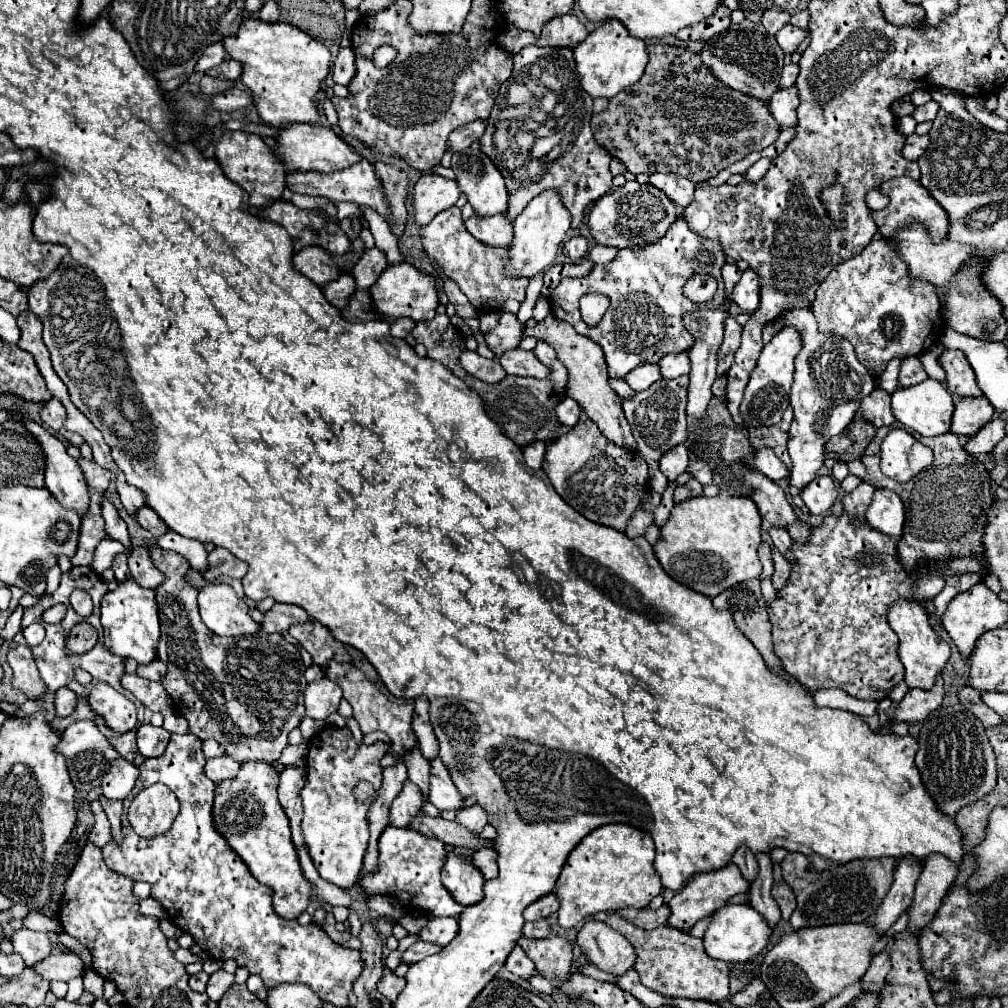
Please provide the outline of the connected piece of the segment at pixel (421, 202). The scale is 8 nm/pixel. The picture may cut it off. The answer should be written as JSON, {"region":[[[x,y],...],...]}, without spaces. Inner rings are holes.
{"region":[[[422,175],[414,185],[414,221],[418,227],[428,225],[440,211],[456,205],[460,197],[458,185],[440,175]]]}

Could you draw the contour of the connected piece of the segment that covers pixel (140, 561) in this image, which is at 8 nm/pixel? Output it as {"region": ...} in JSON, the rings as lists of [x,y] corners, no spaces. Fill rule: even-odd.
{"region":[[[132,549],[128,555],[128,565],[134,581],[142,587],[154,589],[162,581],[162,573],[158,573],[154,569],[154,563],[150,563],[150,553],[146,549]]]}

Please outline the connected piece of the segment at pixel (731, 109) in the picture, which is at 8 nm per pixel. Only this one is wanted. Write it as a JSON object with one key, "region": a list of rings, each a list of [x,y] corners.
{"region":[[[664,43],[648,45],[646,51],[650,53],[650,63],[642,79],[634,83],[634,87],[628,87],[626,91],[620,91],[614,99],[610,99],[610,105],[604,113],[592,117],[594,139],[612,157],[620,159],[630,173],[652,175],[656,171],[662,171],[682,175],[692,183],[702,183],[710,177],[716,177],[722,169],[730,167],[732,163],[744,159],[748,153],[762,151],[778,139],[780,125],[768,111],[766,103],[726,87],[700,61],[698,53]]]}

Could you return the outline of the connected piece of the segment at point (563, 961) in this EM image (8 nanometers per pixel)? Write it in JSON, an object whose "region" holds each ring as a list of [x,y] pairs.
{"region":[[[548,937],[548,939],[518,939],[518,945],[536,965],[536,971],[544,979],[548,979],[554,989],[560,989],[558,981],[564,981],[570,971],[574,943],[566,937]]]}

